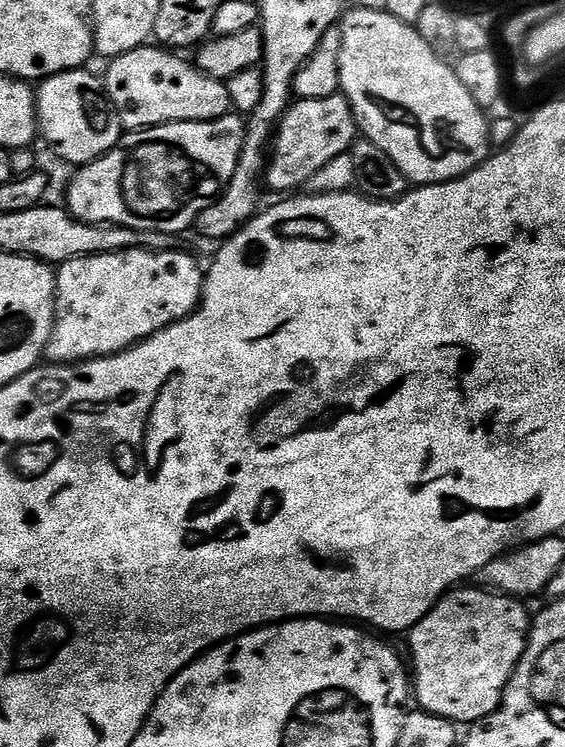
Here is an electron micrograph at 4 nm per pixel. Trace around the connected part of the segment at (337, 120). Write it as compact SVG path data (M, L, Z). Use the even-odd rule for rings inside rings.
M337 94L326 98L303 98L297 99L289 104L278 123L275 125L274 135L270 143L270 155L267 157L267 167L263 171L262 180L272 192L284 192L289 190L300 190L305 186L311 185L314 174L318 174L318 170L322 170L322 166L326 166L326 162L330 162L334 158L345 155L351 149L352 145L358 139L358 129L356 120L352 116L352 107L348 104L347 98L342 94Z

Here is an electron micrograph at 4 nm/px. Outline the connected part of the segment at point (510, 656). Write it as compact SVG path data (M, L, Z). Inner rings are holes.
M460 586L449 592L406 636L412 647L410 672L414 677L414 700L423 711L446 718L457 726L471 726L500 709L508 682L528 648L530 631L530 615L517 597L497 594L483 587L468 587Z

